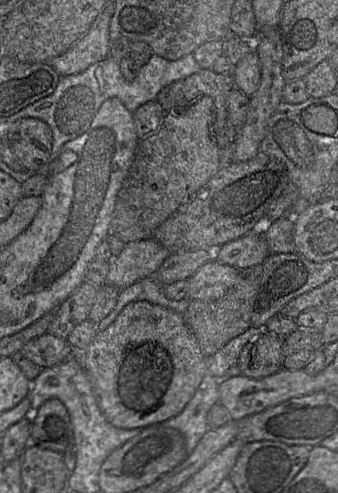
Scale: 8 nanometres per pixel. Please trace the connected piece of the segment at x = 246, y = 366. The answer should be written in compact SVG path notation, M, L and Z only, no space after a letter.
M268 331L252 338L243 347L238 358L242 375L249 378L264 378L282 368L281 337Z

